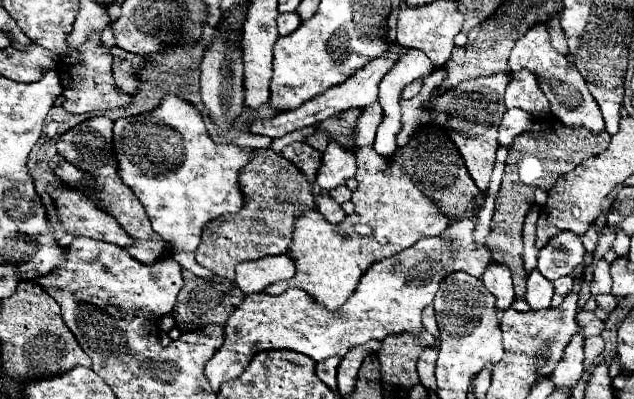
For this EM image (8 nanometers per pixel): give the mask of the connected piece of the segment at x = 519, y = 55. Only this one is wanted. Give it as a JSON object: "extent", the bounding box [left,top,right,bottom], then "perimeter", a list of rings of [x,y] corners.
{"extent":[509,24,605,134],"perimeter":[[[537,24],[533,26],[525,36],[521,36],[509,56],[509,66],[511,72],[517,72],[521,68],[529,68],[537,74],[539,78],[539,86],[545,92],[545,96],[551,102],[551,112],[565,124],[565,126],[585,126],[591,132],[599,134],[605,130],[603,118],[601,118],[601,110],[595,102],[595,98],[591,96],[591,92],[587,90],[587,84],[583,80],[583,76],[579,74],[579,70],[567,62],[567,58],[559,52],[555,52],[555,48],[549,42],[549,32],[545,24]]]}

